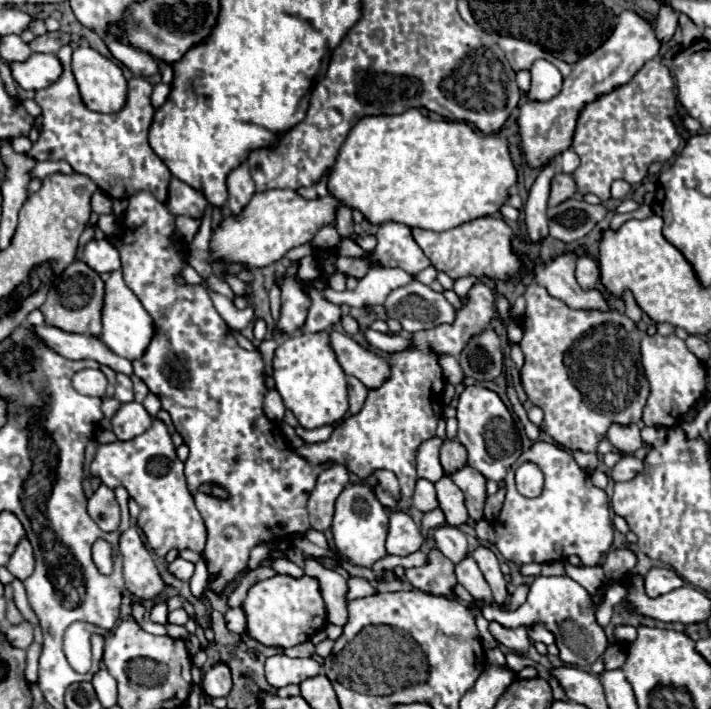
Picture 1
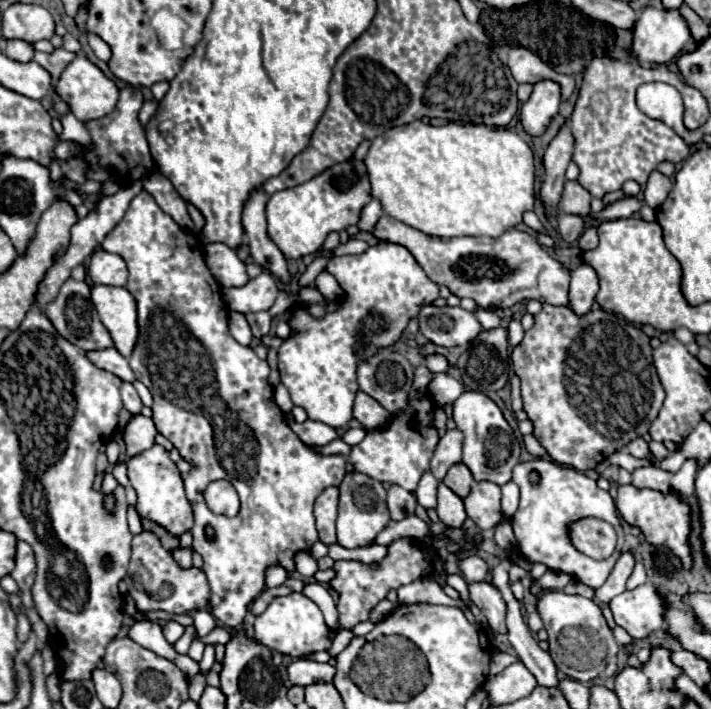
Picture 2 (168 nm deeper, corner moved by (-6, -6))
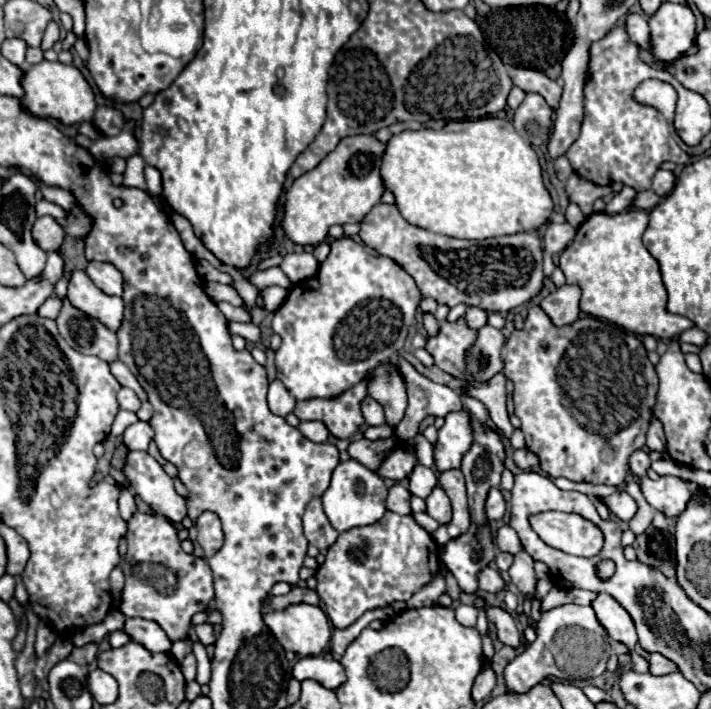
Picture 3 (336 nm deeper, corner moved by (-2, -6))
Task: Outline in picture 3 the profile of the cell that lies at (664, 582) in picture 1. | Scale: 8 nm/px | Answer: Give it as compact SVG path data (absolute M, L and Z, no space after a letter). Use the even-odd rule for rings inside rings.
M598 594L592 604L590 604L596 612L596 618L600 620L602 628L608 632L608 638L614 642L622 642L624 646L628 646L628 650L632 650L638 642L636 630L634 630L634 622L628 616L628 612L608 594Z

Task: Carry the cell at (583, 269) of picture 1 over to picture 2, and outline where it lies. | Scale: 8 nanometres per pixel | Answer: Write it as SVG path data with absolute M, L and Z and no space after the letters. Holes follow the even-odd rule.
M580 264L576 270L572 270L572 282L570 282L570 308L576 314L586 314L594 298L598 294L598 276L596 270L590 264Z

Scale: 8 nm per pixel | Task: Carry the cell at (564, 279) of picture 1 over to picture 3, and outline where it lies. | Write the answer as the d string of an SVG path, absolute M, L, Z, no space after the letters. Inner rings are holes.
M376 204L360 226L358 236L362 242L380 256L388 256L400 264L414 278L422 298L434 298L438 304L450 308L466 304L486 312L506 314L542 290L542 244L536 232L518 232L486 240L458 240L406 222L400 210L390 204Z

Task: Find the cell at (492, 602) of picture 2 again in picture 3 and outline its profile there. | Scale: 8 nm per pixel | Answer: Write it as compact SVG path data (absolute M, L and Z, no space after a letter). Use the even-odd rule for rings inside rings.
M490 608L488 620L490 620L490 624L496 626L496 634L498 634L498 640L502 644L512 646L512 648L520 648L522 634L518 632L518 628L516 628L516 624L508 612L504 612L502 608Z

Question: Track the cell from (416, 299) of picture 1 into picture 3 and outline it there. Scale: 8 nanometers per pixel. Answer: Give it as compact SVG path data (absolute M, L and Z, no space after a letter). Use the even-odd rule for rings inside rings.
M468 308L466 310L466 322L472 330L480 330L488 322L488 312L482 308Z

